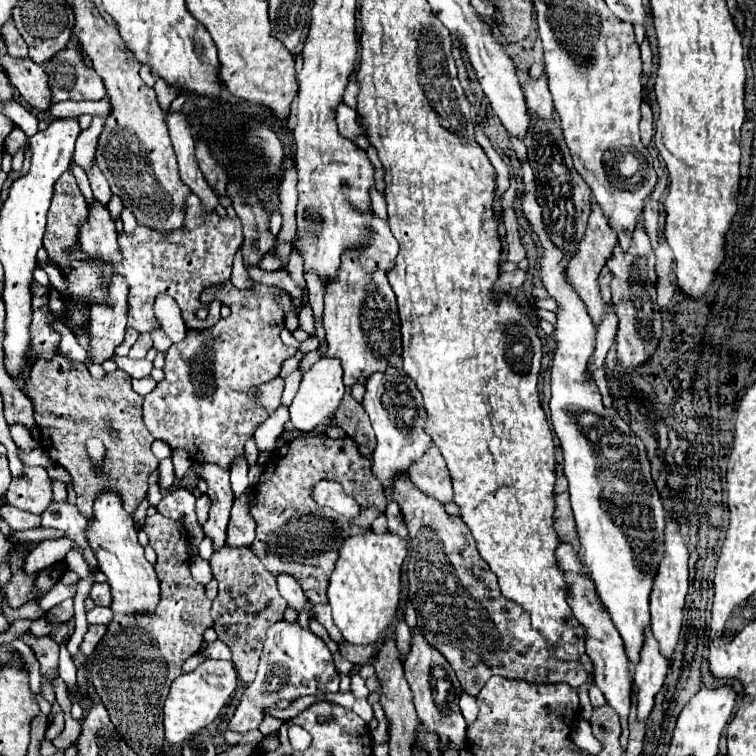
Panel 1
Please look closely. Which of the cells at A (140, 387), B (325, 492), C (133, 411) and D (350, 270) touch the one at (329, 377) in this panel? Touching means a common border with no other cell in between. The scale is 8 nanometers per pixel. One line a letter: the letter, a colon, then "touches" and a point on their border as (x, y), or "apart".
A: apart
B: apart
C: apart
D: touches (341, 366)

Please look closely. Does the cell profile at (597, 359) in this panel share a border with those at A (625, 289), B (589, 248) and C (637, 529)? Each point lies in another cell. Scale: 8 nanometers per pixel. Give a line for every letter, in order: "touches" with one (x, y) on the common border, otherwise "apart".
A: touches (618, 324)
B: touches (602, 315)
C: touches (592, 352)

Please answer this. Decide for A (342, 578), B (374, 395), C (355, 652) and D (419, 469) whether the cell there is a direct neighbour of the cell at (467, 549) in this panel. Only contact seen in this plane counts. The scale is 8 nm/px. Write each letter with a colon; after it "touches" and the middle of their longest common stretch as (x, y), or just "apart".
A: touches (408, 548)
B: touches (398, 506)
C: apart
D: touches (422, 492)

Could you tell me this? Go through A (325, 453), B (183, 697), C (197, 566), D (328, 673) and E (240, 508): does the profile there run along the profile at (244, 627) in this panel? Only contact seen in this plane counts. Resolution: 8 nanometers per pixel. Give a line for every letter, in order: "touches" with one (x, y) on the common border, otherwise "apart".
A: touches (261, 562)
B: touches (236, 671)
C: touches (211, 568)
D: touches (261, 650)
E: touches (237, 547)

